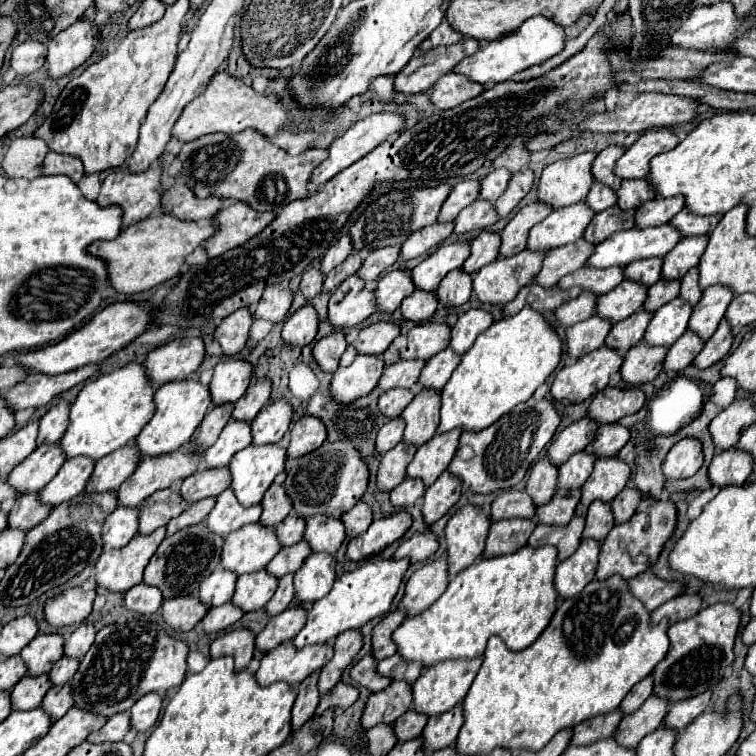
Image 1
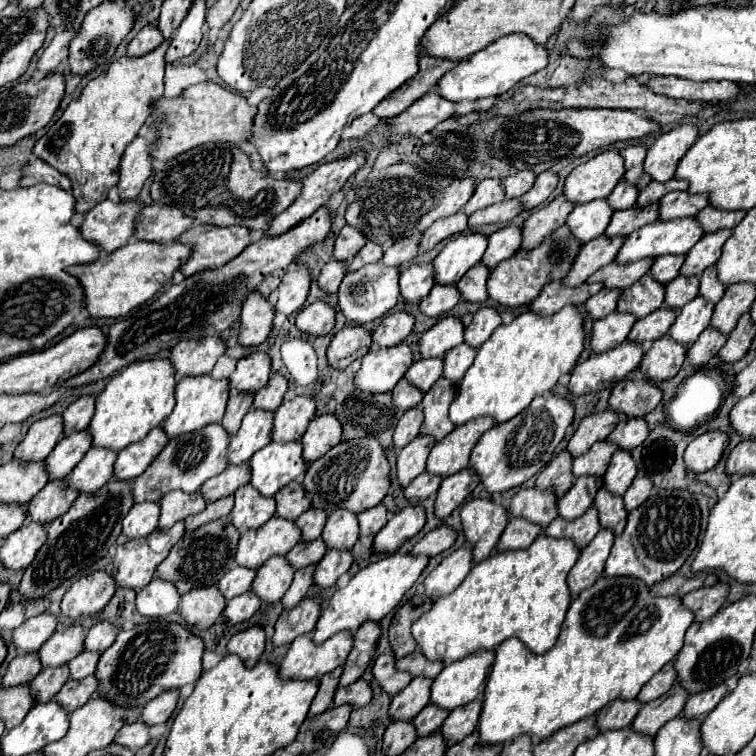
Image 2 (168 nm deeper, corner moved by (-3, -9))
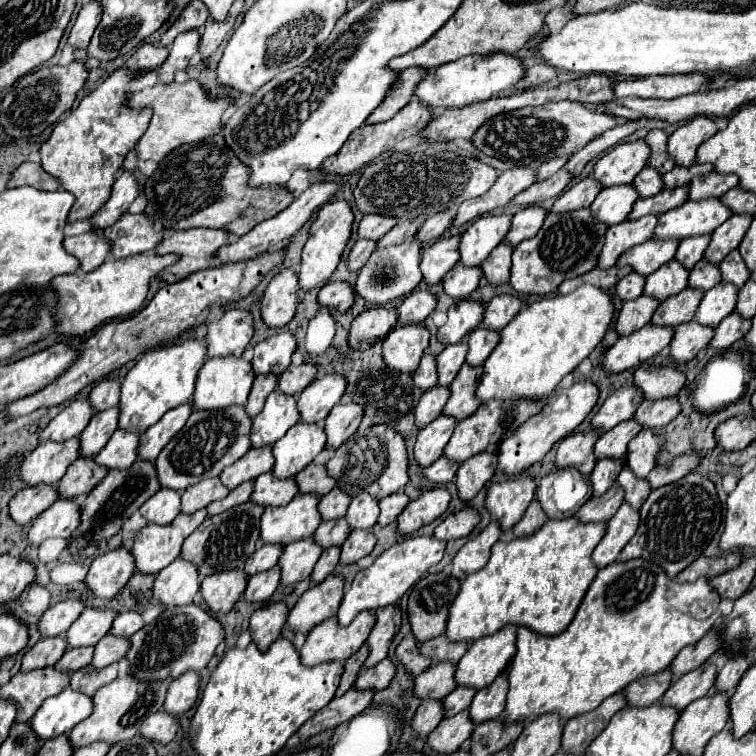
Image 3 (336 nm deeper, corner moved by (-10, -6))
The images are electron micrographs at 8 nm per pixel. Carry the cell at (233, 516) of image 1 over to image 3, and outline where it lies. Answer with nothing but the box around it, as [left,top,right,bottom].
[250,473,296,507]

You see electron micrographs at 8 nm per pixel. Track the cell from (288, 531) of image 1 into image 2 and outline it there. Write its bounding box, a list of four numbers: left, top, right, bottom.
[295,508,327,540]

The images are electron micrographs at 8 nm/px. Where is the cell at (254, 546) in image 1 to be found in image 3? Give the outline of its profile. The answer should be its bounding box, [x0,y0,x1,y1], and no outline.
[260,495,320,545]

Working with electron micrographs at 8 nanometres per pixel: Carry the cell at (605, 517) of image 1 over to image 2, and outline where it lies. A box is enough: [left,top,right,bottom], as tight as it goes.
[593,488,627,536]

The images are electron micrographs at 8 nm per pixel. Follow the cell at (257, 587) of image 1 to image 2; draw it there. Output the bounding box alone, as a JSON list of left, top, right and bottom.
[251,556,295,602]

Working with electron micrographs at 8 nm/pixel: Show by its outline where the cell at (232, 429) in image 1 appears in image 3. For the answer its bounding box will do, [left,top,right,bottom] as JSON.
[250,391,298,449]

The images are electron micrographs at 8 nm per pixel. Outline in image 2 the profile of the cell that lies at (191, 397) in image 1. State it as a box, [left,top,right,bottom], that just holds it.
[163,374,229,438]

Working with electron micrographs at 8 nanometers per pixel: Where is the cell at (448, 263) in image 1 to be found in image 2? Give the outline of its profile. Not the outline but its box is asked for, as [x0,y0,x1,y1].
[435,234,487,284]

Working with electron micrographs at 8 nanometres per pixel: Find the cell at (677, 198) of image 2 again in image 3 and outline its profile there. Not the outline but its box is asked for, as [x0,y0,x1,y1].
[688,173,738,201]

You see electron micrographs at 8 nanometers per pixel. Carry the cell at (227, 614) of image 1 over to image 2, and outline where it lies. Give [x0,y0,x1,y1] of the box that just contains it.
[223,590,261,624]

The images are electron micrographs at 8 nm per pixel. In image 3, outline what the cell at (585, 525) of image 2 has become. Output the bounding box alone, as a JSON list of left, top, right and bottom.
[576,485,622,523]

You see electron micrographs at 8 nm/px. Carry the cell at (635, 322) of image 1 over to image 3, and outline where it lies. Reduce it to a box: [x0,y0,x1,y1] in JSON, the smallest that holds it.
[650,287,704,327]

